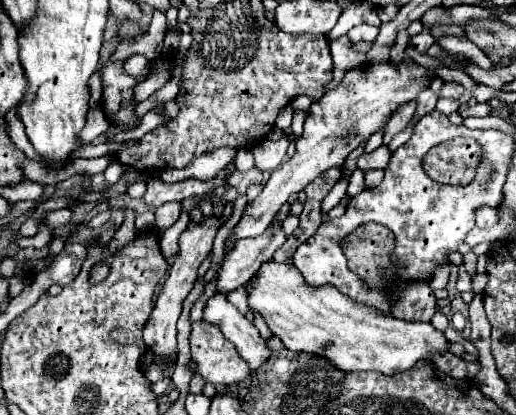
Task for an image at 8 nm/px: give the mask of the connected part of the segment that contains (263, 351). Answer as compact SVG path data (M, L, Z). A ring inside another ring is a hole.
M215 294L207 302L203 320L217 326L223 332L223 336L235 344L239 356L247 360L249 370L253 374L257 372L257 368L261 368L265 360L269 360L269 348L265 340L259 336L259 330L253 326L253 322L239 314L239 310L225 296Z

